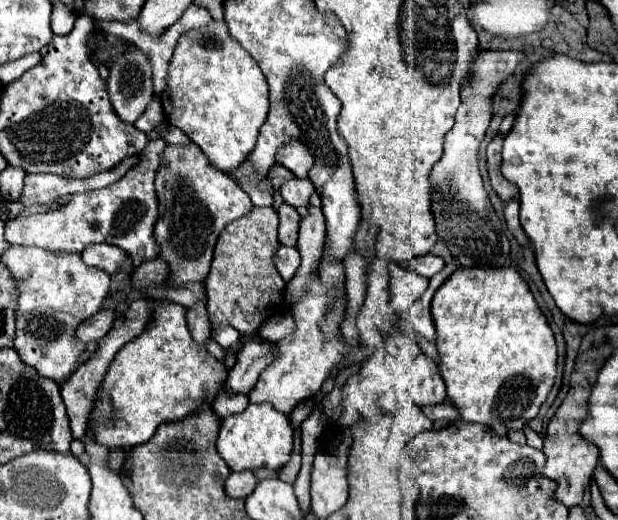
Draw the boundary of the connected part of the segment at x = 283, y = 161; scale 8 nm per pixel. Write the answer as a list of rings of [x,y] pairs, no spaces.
[[[290,141],[288,145],[284,145],[278,155],[276,161],[280,165],[284,165],[286,169],[290,169],[296,177],[308,177],[308,169],[312,167],[312,155],[306,151],[304,145],[300,145],[300,141]]]

